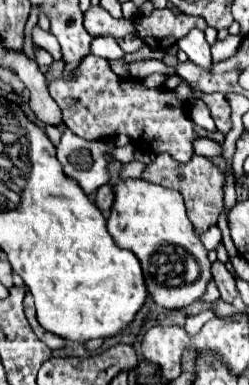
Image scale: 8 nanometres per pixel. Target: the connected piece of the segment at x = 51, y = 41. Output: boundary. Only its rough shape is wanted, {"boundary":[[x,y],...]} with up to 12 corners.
{"boundary":[[34,25],[32,40],[46,49],[55,61],[62,58],[58,40]]}

